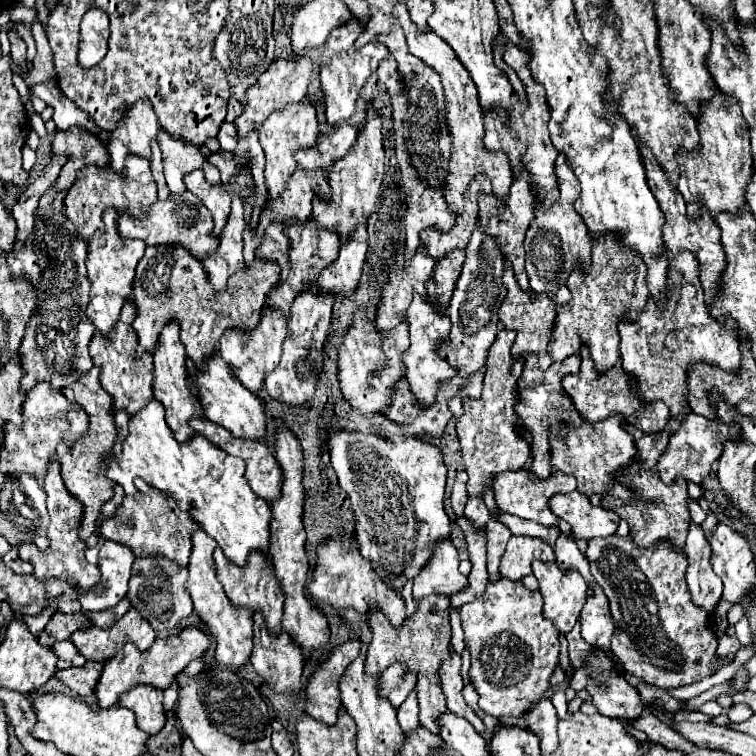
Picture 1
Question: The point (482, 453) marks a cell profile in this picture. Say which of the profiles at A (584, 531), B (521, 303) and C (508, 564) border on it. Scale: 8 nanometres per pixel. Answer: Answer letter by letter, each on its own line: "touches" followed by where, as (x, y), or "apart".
A: apart
B: touches (513, 341)
C: apart

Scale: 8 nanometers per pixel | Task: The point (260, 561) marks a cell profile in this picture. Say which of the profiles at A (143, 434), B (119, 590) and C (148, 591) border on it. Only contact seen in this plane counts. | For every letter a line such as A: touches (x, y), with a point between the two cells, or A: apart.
A: touches (244, 560)
B: apart
C: apart

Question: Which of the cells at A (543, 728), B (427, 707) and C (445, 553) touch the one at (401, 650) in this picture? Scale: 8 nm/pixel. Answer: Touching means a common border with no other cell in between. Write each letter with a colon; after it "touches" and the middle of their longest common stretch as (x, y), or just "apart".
A: apart
B: touches (429, 675)
C: touches (433, 594)

